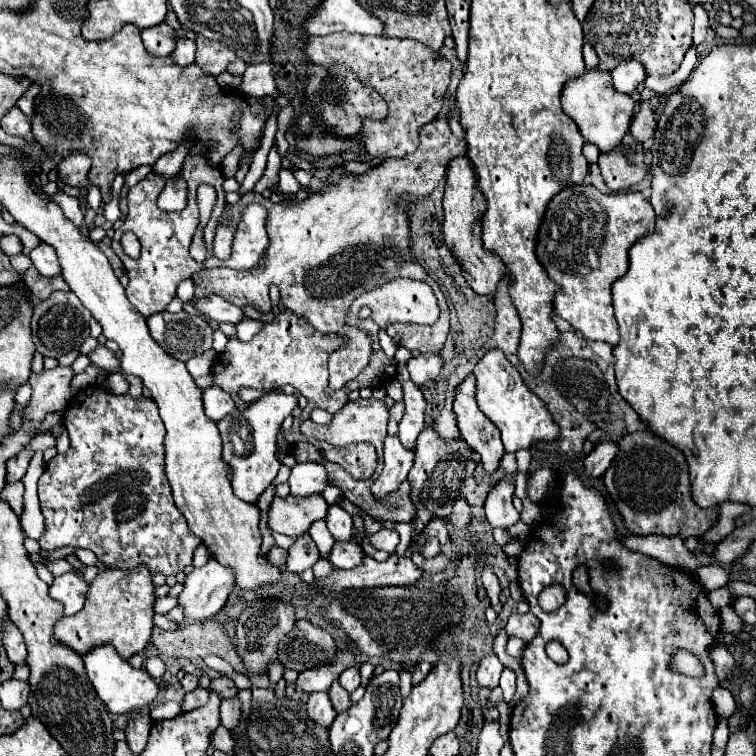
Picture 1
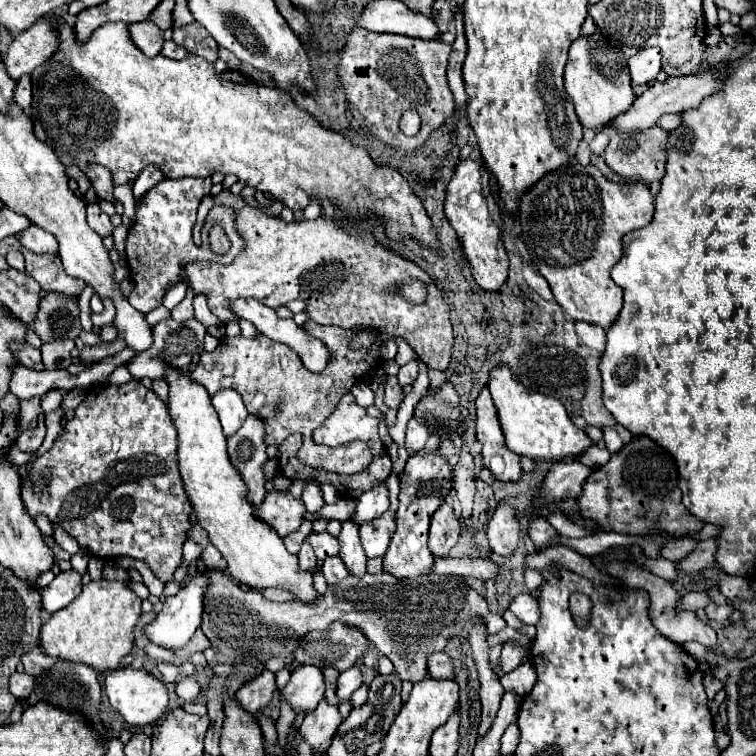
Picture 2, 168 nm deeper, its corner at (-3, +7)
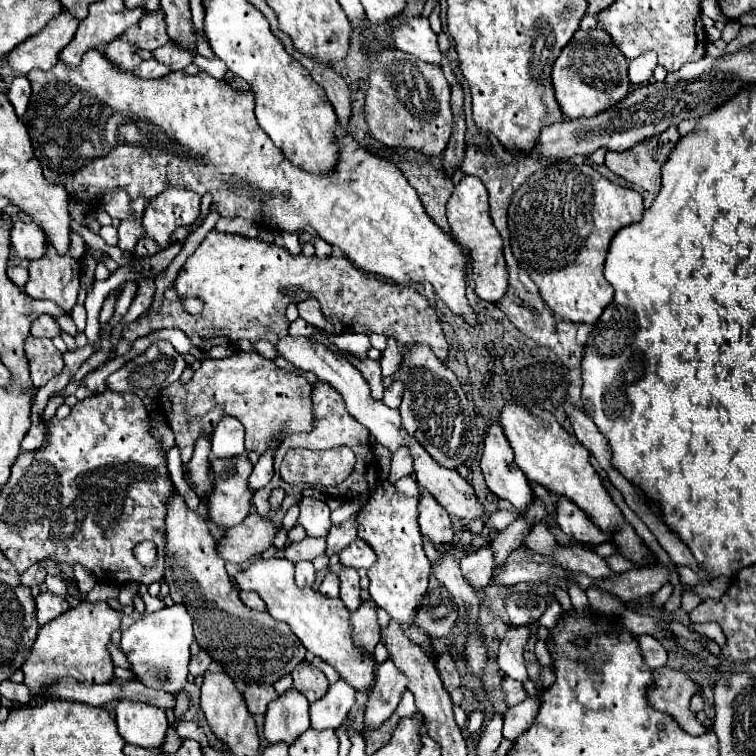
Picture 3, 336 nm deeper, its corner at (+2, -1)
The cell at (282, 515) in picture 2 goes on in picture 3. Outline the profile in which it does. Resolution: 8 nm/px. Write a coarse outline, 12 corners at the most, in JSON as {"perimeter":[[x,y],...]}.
{"perimeter":[[251,512],[223,532],[217,554],[243,564],[273,544],[277,526]]}

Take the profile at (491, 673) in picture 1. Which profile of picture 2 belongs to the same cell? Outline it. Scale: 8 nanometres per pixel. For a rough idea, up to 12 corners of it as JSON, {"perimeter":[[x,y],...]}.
{"perimeter":[[504,644],[500,668],[508,674],[526,658],[526,648]]}

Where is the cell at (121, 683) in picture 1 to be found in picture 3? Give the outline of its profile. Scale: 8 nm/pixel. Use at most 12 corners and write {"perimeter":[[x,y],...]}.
{"perimeter":[[115,704],[119,736],[133,746],[159,748],[167,734],[161,708]]}

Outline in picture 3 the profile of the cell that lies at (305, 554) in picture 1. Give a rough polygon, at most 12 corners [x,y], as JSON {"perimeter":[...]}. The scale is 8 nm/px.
{"perimeter":[[311,562],[295,564],[297,586],[313,586],[315,568]]}

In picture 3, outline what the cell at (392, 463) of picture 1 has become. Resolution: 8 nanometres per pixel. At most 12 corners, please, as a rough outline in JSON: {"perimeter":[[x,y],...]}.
{"perimeter":[[357,516],[331,528],[327,558],[339,554],[357,538]]}

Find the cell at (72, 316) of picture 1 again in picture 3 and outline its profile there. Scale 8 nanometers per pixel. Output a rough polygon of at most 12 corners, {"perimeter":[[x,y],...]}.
{"perimeter":[[39,316],[31,324],[31,336],[55,338],[61,328],[53,316]]}

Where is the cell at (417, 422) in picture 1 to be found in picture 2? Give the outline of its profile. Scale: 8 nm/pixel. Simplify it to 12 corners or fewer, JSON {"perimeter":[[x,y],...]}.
{"perimeter":[[412,418],[406,428],[408,454],[422,450],[430,432]]}

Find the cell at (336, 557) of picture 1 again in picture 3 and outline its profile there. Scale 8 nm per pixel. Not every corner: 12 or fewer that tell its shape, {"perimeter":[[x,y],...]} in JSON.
{"perimeter":[[305,538],[285,548],[283,556],[297,564],[323,554],[325,540]]}

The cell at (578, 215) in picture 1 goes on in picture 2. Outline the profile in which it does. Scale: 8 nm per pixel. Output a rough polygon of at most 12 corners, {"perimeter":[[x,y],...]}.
{"perimeter":[[574,162],[522,196],[532,262],[576,322],[608,330],[646,182]]}

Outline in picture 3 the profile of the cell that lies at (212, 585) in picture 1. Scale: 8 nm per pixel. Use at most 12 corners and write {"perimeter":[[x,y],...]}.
{"perimeter":[[183,604],[147,614],[119,642],[135,680],[177,694],[193,622]]}

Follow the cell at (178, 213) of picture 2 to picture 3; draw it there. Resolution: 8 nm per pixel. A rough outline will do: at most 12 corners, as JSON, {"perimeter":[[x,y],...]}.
{"perimeter":[[165,190],[143,214],[149,238],[169,246],[175,228],[191,224],[201,198]]}

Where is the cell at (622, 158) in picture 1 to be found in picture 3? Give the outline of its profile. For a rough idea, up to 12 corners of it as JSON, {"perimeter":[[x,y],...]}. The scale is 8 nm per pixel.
{"perimeter":[[677,128],[607,152],[605,166],[657,196]]}

